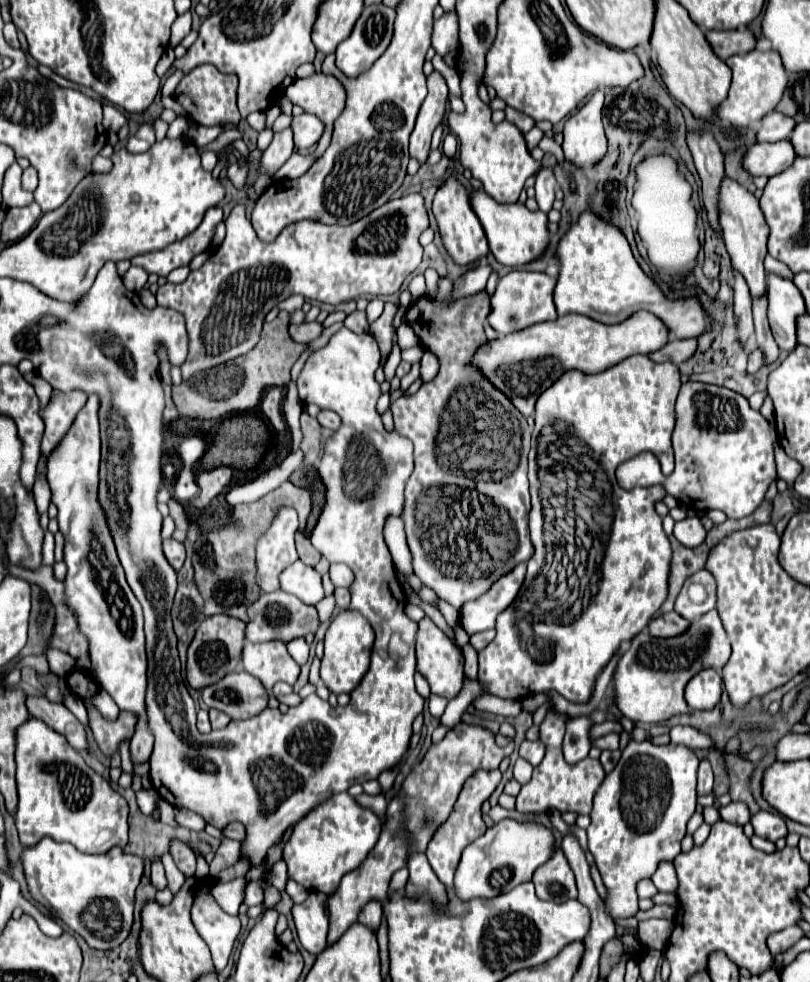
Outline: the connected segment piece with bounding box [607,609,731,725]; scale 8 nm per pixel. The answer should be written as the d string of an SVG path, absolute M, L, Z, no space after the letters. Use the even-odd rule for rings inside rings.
M715 609L693 621L689 631L677 639L655 639L641 631L631 639L629 651L625 651L617 663L607 705L615 703L615 707L633 723L651 725L667 721L673 715L687 713L689 707L683 699L685 683L703 667L723 669L723 665L729 661L729 655L729 637Z

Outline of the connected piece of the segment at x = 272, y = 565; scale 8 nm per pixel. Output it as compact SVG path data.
M280 507L271 527L259 537L255 545L257 553L257 585L263 593L277 591L281 567L297 561L293 533L297 531L297 511L293 507Z

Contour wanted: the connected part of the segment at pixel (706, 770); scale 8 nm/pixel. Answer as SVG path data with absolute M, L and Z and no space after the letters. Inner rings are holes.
M703 759L699 763L699 785L697 785L697 793L699 795L707 795L713 787L713 771L711 771L711 763L707 759Z

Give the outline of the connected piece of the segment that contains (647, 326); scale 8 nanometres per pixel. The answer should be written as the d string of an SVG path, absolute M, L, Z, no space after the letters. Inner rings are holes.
M639 311L625 323L617 325L601 325L585 315L563 315L555 321L537 323L483 343L469 363L473 363L475 369L479 367L483 377L505 393L525 417L529 417L533 415L537 397L565 371L577 369L583 373L601 373L635 353L657 351L667 341L669 331L665 331L665 325L645 311Z

